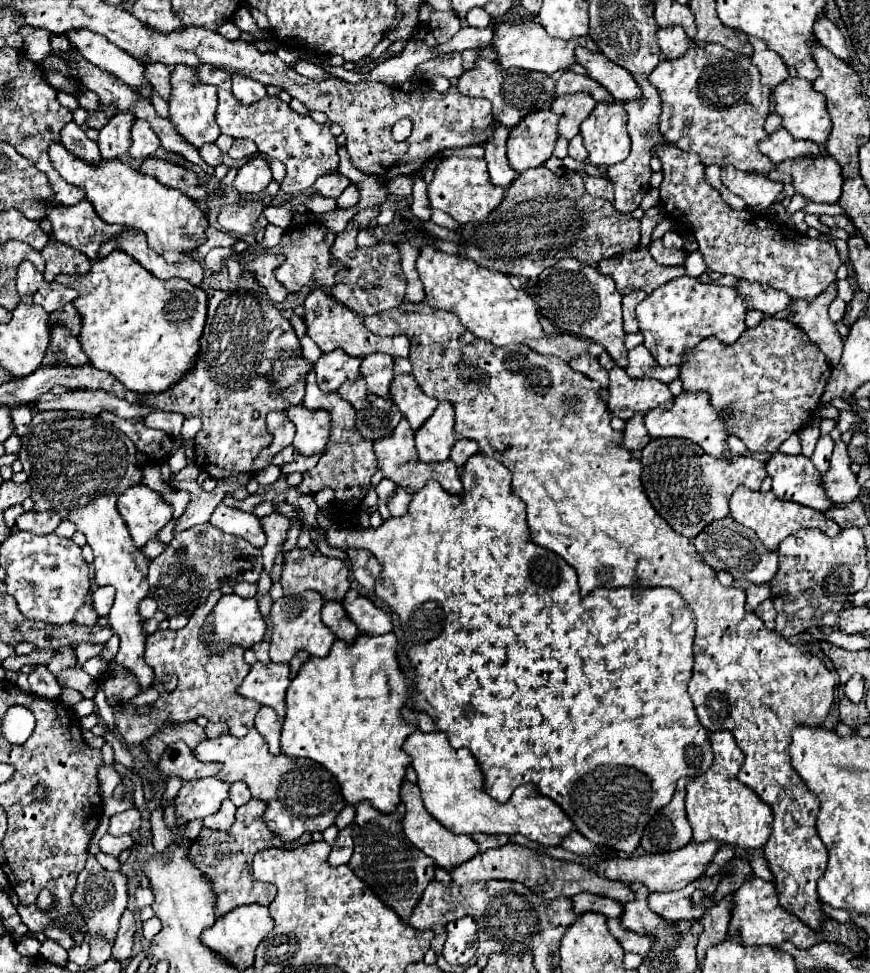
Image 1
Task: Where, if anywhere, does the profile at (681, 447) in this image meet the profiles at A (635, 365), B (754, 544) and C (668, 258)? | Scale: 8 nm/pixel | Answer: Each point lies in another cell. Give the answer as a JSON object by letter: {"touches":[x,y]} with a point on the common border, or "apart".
{"A":"apart","B":{"touches":[710,524]},"C":"apart"}

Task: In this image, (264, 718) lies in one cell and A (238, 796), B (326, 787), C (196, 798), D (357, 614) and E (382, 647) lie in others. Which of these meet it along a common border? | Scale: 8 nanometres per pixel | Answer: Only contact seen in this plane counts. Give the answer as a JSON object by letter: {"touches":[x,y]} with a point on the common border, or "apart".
{"A":"apart","B":{"touches":[266,742]},"C":"apart","D":"apart","E":{"touches":[280,735]}}

